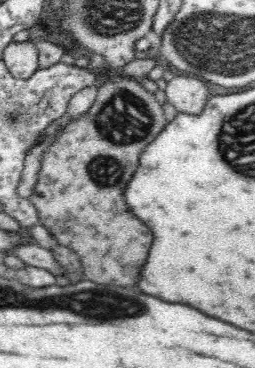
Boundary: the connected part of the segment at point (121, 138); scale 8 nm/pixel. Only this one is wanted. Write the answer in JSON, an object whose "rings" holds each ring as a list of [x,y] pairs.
{"rings":[[[121,77],[117,81],[105,81],[107,87],[117,91],[99,91],[92,104],[78,116],[71,118],[58,131],[59,135],[53,143],[40,153],[40,169],[32,187],[32,192],[26,197],[30,205],[36,209],[38,223],[45,227],[59,243],[75,250],[82,263],[83,277],[97,283],[113,284],[124,288],[135,288],[137,269],[133,263],[145,255],[145,247],[149,247],[149,231],[145,231],[143,223],[137,223],[125,207],[121,207],[121,183],[133,175],[133,167],[137,167],[138,155],[146,143],[153,141],[157,133],[167,123],[161,103],[149,91],[125,91],[137,79]]]}

